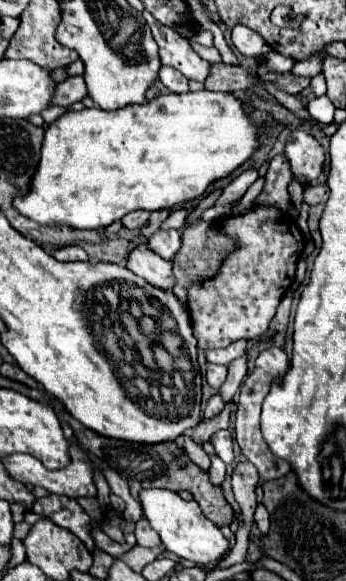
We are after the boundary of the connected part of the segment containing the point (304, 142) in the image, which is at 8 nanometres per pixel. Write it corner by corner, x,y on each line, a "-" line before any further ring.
302,129
292,131
292,139
288,141
288,149
284,147
284,155
290,165
292,177
300,185
312,183
322,175
322,165
324,165
322,145
316,143
316,139
306,131

